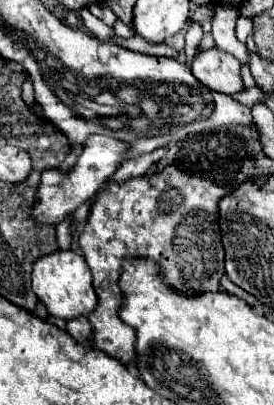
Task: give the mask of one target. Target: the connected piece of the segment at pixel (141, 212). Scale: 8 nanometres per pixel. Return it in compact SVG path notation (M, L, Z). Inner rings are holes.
M173 165L165 167L165 173L161 175L165 181L165 191L159 191L155 187L157 177L159 175L137 177L129 179L127 183L107 183L107 187L97 193L89 219L83 227L83 233L79 235L79 245L87 265L91 267L93 289L97 293L97 307L93 309L93 313L87 315L93 327L93 347L119 359L125 365L135 363L135 329L123 323L119 317L119 307L123 305L123 291L119 289L119 279L123 273L125 259L153 259L163 269L165 283L183 295L203 295L207 291L219 291L219 279L225 273L225 251L219 231L219 199L223 199L229 191L207 179L187 175Z

